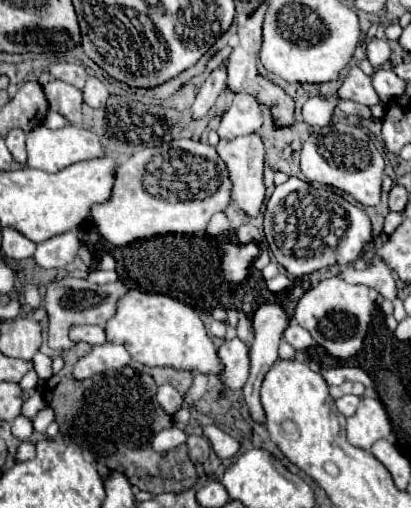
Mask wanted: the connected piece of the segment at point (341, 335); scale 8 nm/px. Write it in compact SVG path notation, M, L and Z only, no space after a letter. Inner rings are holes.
M331 276L321 280L317 286L307 290L297 302L293 318L299 326L307 328L313 340L323 346L329 354L337 358L351 358L361 346L367 334L367 326L371 322L371 312L375 302L369 298L369 288L361 284L349 284L339 276ZM339 302L339 304L333 304Z

